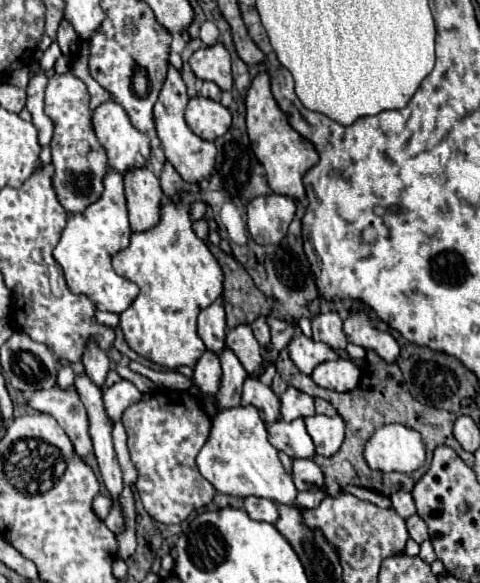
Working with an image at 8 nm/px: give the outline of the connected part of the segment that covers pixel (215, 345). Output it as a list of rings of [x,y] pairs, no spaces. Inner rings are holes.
[[[221,298],[199,314],[197,334],[207,350],[219,354],[225,348],[225,312]]]

